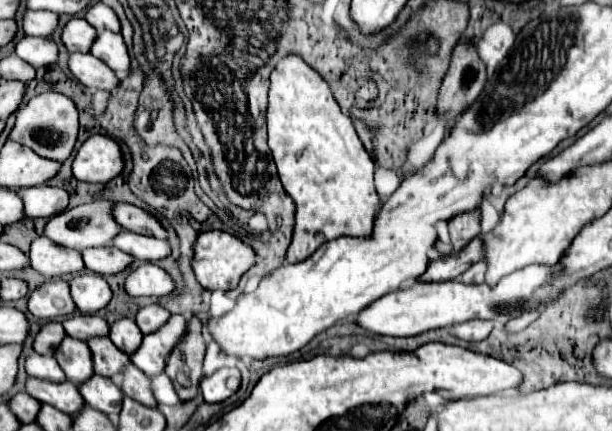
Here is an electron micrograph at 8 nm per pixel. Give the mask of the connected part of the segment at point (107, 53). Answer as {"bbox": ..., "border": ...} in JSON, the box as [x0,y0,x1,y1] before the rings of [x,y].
{"bbox":[90,32,130,78],"border":[[[98,32],[96,42],[90,48],[90,54],[106,62],[114,72],[118,72],[122,78],[130,74],[130,54],[120,34],[114,32]]]}

